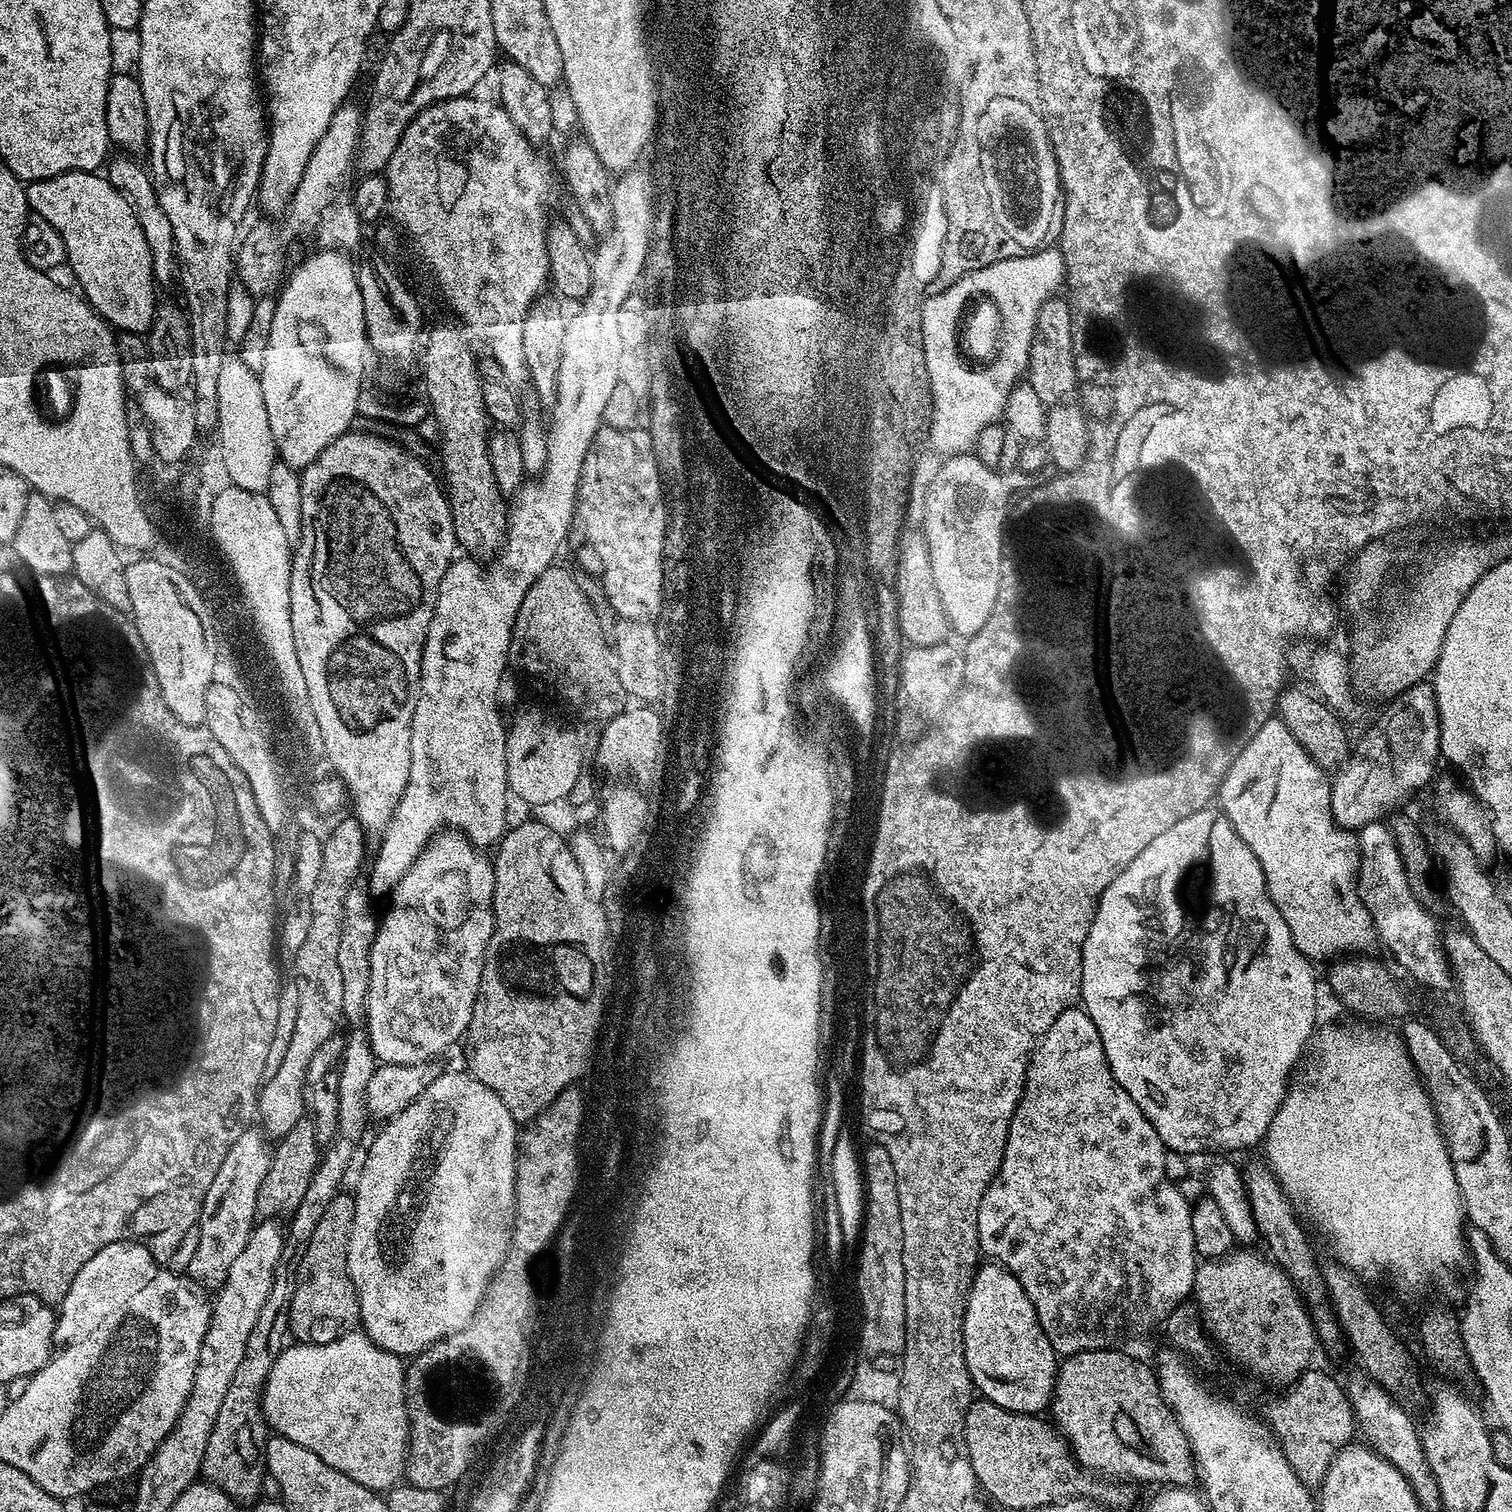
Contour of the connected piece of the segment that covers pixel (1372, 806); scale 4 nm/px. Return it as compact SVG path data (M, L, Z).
M1418 683L1414 685L1414 687L1408 688L1402 695L1393 697L1387 704L1389 705L1382 716L1372 728L1367 730L1366 734L1359 740L1357 746L1355 743L1351 754L1340 764L1337 772L1331 779L1331 816L1334 818L1336 825L1348 831L1359 831L1367 825L1375 824L1378 821L1385 819L1388 815L1391 815L1394 811L1397 811L1401 807L1399 806L1400 804L1404 803L1414 792L1424 787L1433 778L1436 764L1437 762L1440 762L1440 723L1438 722L1437 716L1437 700L1434 698L1431 683Z

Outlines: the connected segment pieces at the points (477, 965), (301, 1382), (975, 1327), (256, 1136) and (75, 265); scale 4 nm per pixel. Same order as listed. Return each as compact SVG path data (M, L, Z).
M455 830L437 832L432 841L422 850L422 854L418 854L414 866L410 866L410 870L402 878L402 882L398 882L398 886L390 893L392 905L389 906L388 913L385 916L383 913L382 919L379 921L374 946L370 950L370 990L368 991L368 1002L364 1015L368 1041L380 1064L401 1064L402 1066L427 1064L440 1058L436 1056L442 1055L459 1036L461 1039L467 1033L470 1018L474 1014L474 1002L484 969L484 955L496 925L496 915L492 912L492 891L494 890L492 869L494 864L489 857L487 860L484 856L487 855L475 844L471 844L467 836L461 832Z
M360 1330L325 1344L292 1342L274 1362L264 1383L260 1404L269 1429L274 1430L275 1435L298 1442L298 1446L306 1446L306 1450L318 1454L326 1466L334 1466L334 1470L346 1474L346 1478L354 1478L354 1482L384 1494L405 1479L408 1467L410 1422L405 1371L406 1364L401 1357L378 1347Z
M984 1262L976 1269L976 1277L973 1278L972 1285L968 1291L968 1305L964 1311L964 1353L966 1354L968 1373L972 1379L975 1391L979 1393L983 1399L994 1402L998 1406L1002 1406L1011 1412L1040 1414L1043 1413L1043 1408L1045 1411L1045 1409L1049 1407L1052 1398L1052 1388L1056 1384L1056 1370L1058 1367L1056 1351L1050 1346L1050 1342L1046 1338L1046 1334L1038 1322L1038 1314L1034 1310L1030 1298L1026 1298L1026 1290L1022 1290L1022 1282L1018 1282L1018 1278L1014 1278L1014 1274L1010 1274L1010 1270L1006 1270L1001 1264Z
M248 1127L238 1142L226 1150L226 1158L222 1158L222 1166L218 1166L218 1174L214 1174L214 1182L210 1182L210 1190L206 1190L198 1221L198 1247L186 1270L187 1275L205 1289L216 1290L226 1282L231 1264L246 1247L246 1242L250 1242L250 1234L258 1223L258 1190L262 1178L266 1178L266 1170L270 1170L272 1150L269 1137L259 1127Z
M64 172L49 180L34 180L27 185L26 191L29 209L46 218L46 222L58 230L64 243L67 267L72 267L83 299L92 305L97 316L121 333L147 333L152 325L152 315L156 313L158 288L152 275L150 246L146 246L146 237L142 234L142 226L138 226L138 218L134 218L134 210L130 210L130 202L110 186L108 179L96 172Z

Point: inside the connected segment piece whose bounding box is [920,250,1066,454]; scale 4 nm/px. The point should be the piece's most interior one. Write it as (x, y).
(961, 404)

